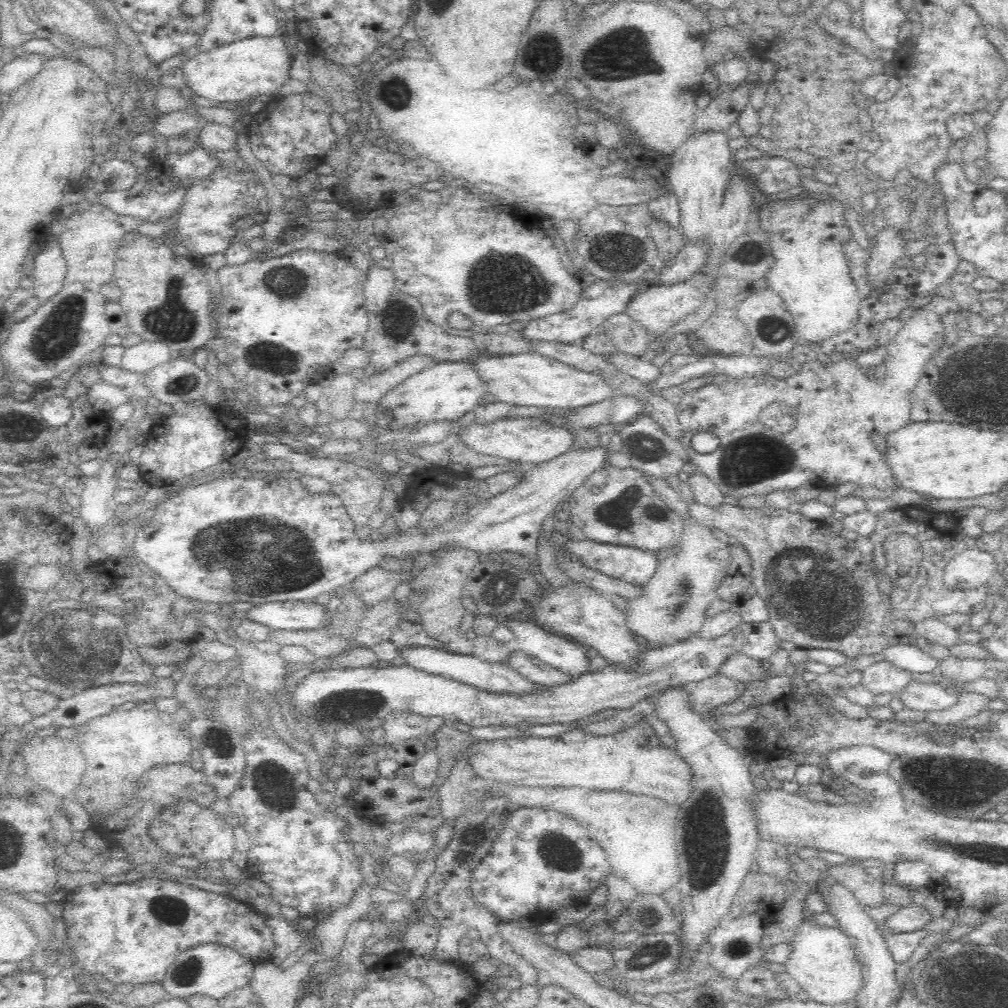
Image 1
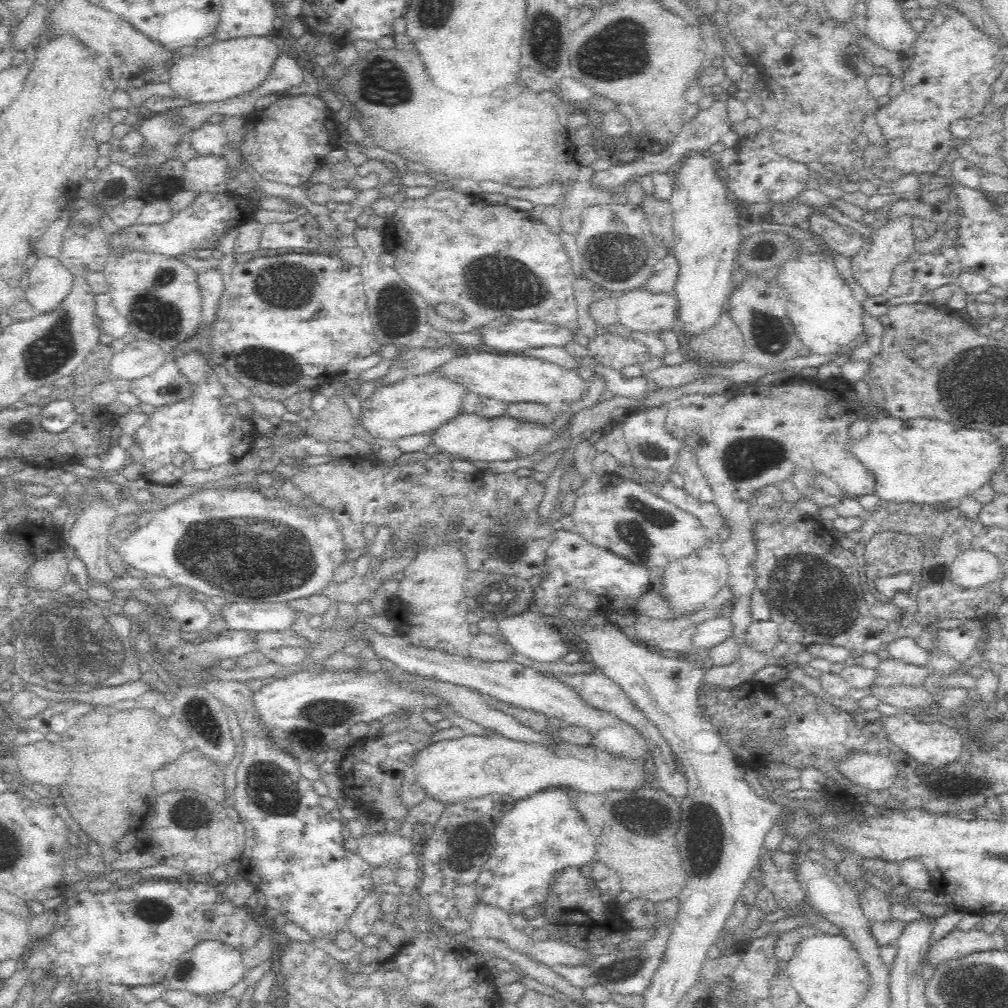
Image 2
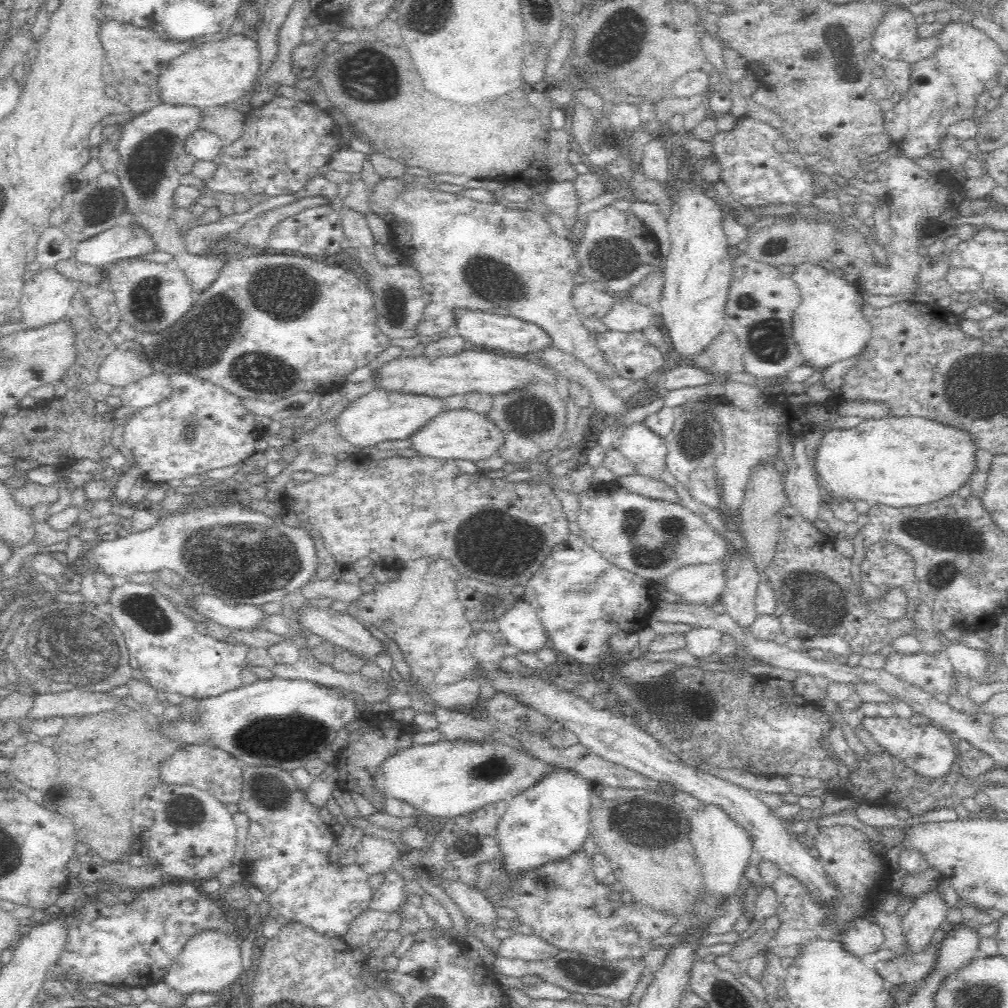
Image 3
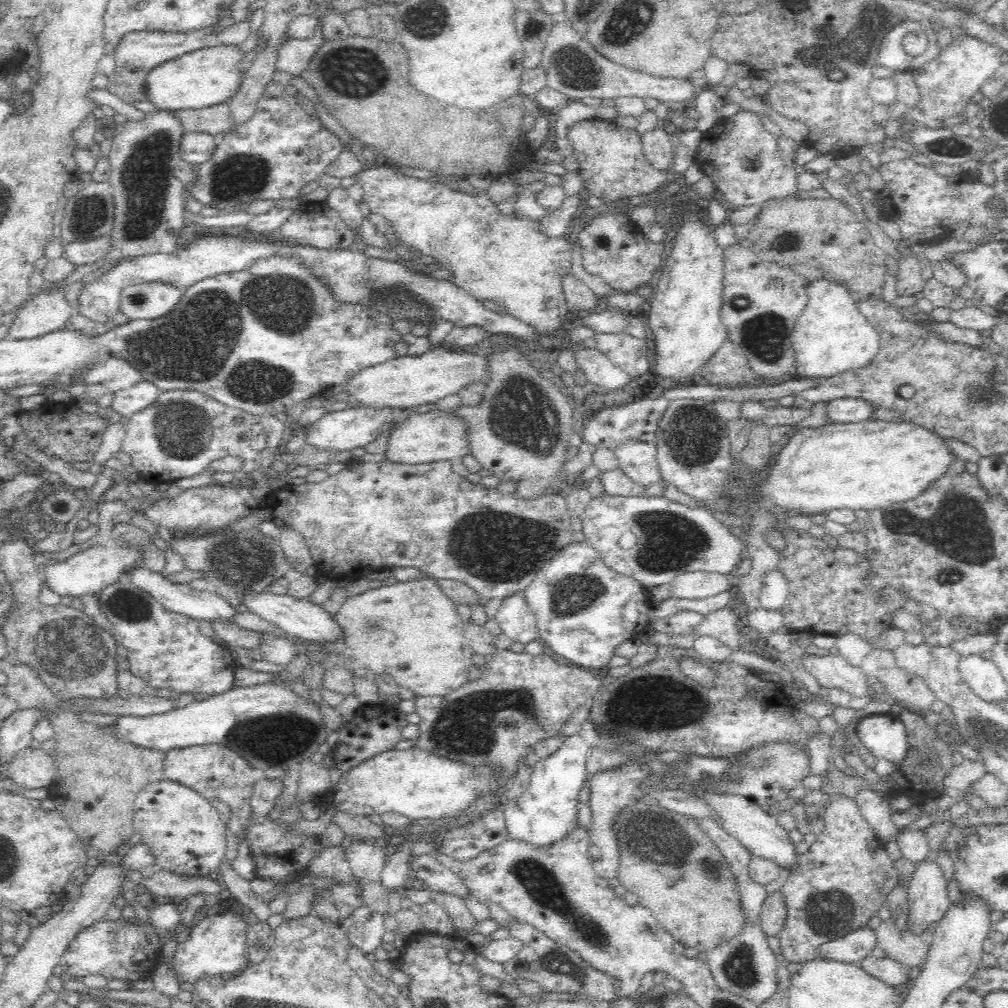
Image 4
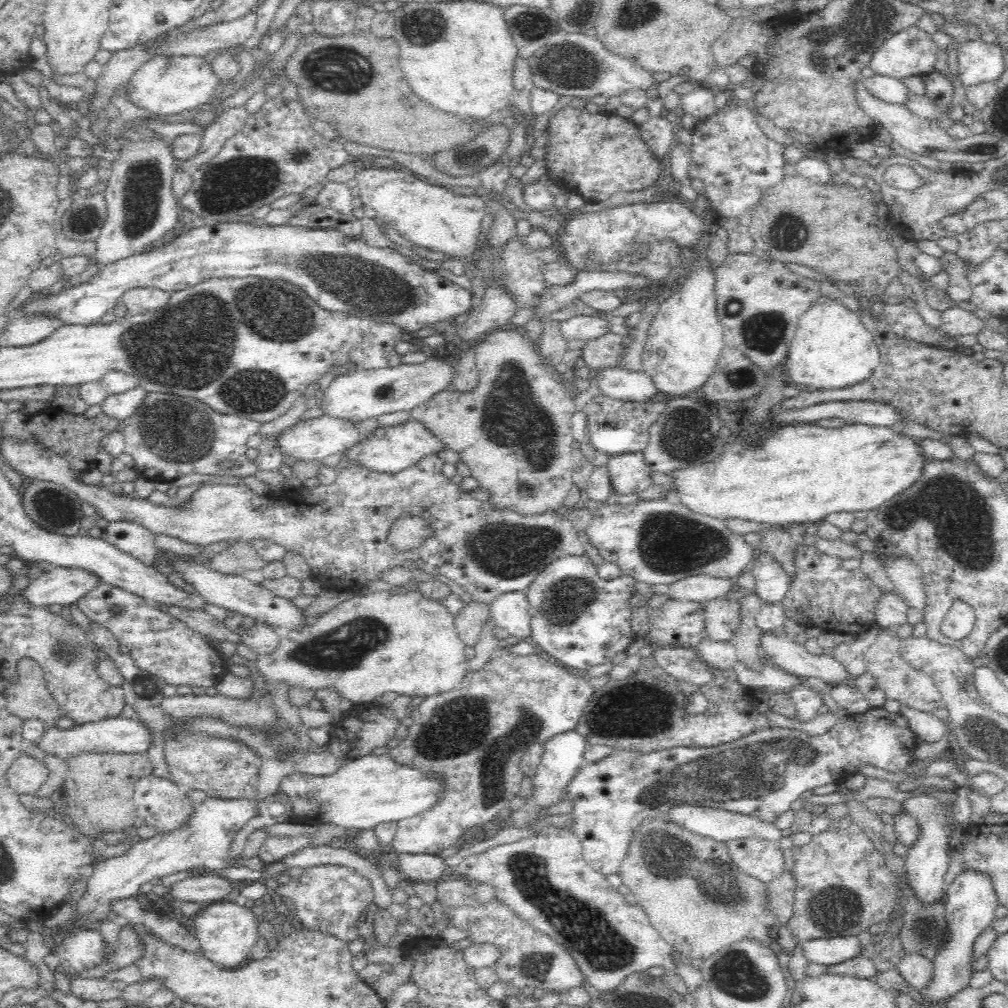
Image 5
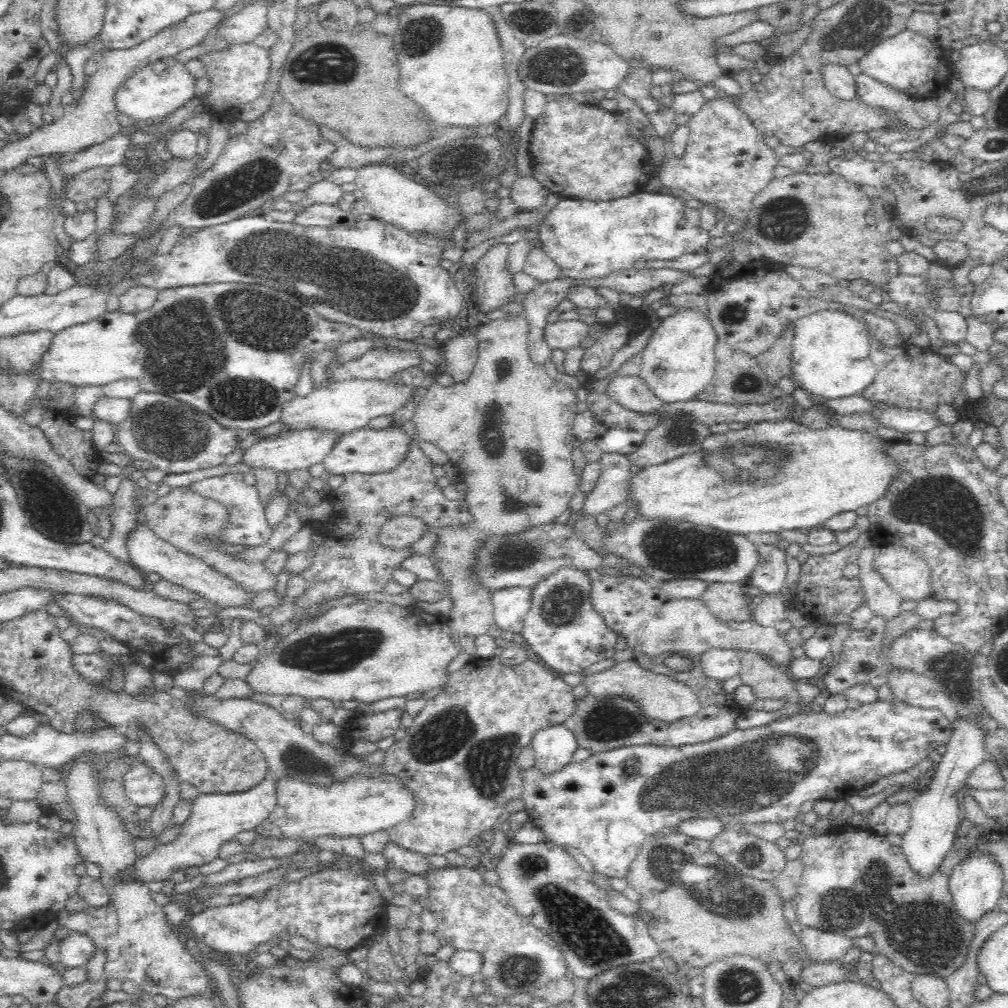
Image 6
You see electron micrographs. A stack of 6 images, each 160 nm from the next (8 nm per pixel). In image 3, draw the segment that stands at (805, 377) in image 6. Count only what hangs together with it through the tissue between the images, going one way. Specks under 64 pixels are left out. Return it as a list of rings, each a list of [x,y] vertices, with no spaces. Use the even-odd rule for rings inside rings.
[[[823,262],[797,264],[794,271],[788,274],[788,276],[798,287],[799,296],[802,298],[798,307],[794,310],[792,326],[794,340],[801,348],[805,362],[808,365],[812,365],[815,369],[821,370],[837,360],[850,358],[856,352],[860,352],[864,342],[871,336],[871,326],[865,319],[863,312],[856,307],[855,301],[859,291],[858,287],[849,284],[848,281],[841,277],[841,273],[833,270],[829,264]]]

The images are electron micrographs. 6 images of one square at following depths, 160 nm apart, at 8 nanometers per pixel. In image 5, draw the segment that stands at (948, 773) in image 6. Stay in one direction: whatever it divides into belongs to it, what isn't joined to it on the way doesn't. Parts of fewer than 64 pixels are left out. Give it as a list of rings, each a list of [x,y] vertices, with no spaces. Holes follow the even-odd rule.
[[[915,795],[906,798],[901,804],[906,814],[912,814],[923,828],[920,840],[909,850],[904,858],[907,874],[906,886],[914,893],[916,903],[926,907],[933,907],[945,900],[948,885],[944,883],[944,876],[950,862],[950,848],[948,829],[944,826],[944,814],[936,814],[938,802],[935,798],[927,795]]]

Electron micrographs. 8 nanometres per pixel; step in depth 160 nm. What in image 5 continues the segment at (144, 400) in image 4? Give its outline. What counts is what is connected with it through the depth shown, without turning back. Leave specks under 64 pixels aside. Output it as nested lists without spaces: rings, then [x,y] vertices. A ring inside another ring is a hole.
[[[137,385],[118,394],[109,394],[101,402],[101,408],[104,414],[112,418],[125,419],[136,412],[148,393],[149,390],[146,390],[142,385]]]

